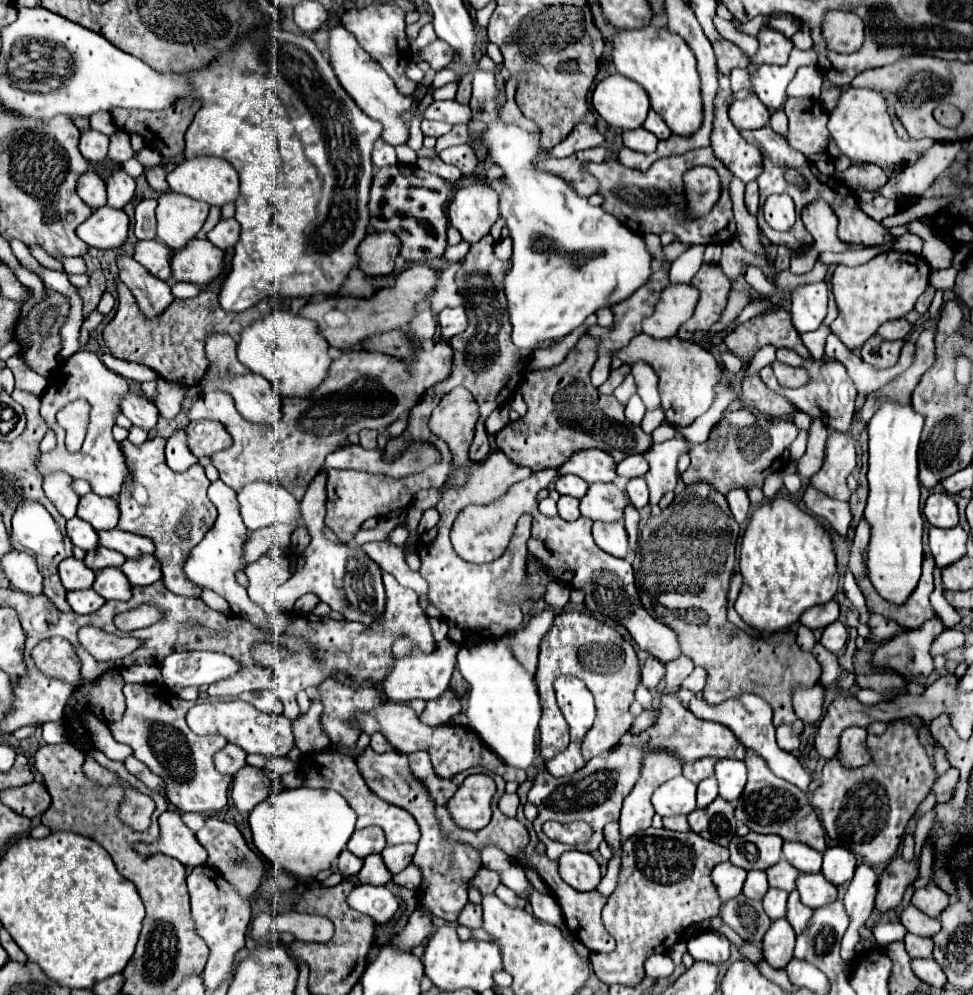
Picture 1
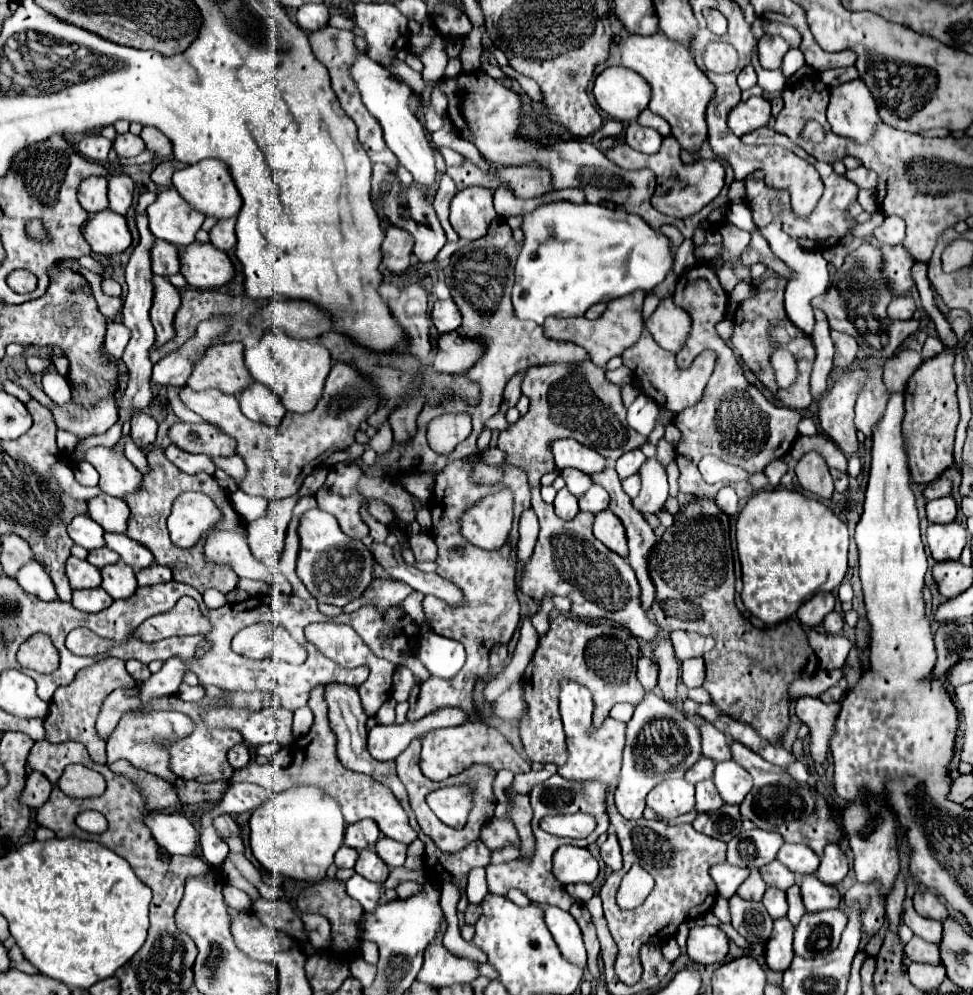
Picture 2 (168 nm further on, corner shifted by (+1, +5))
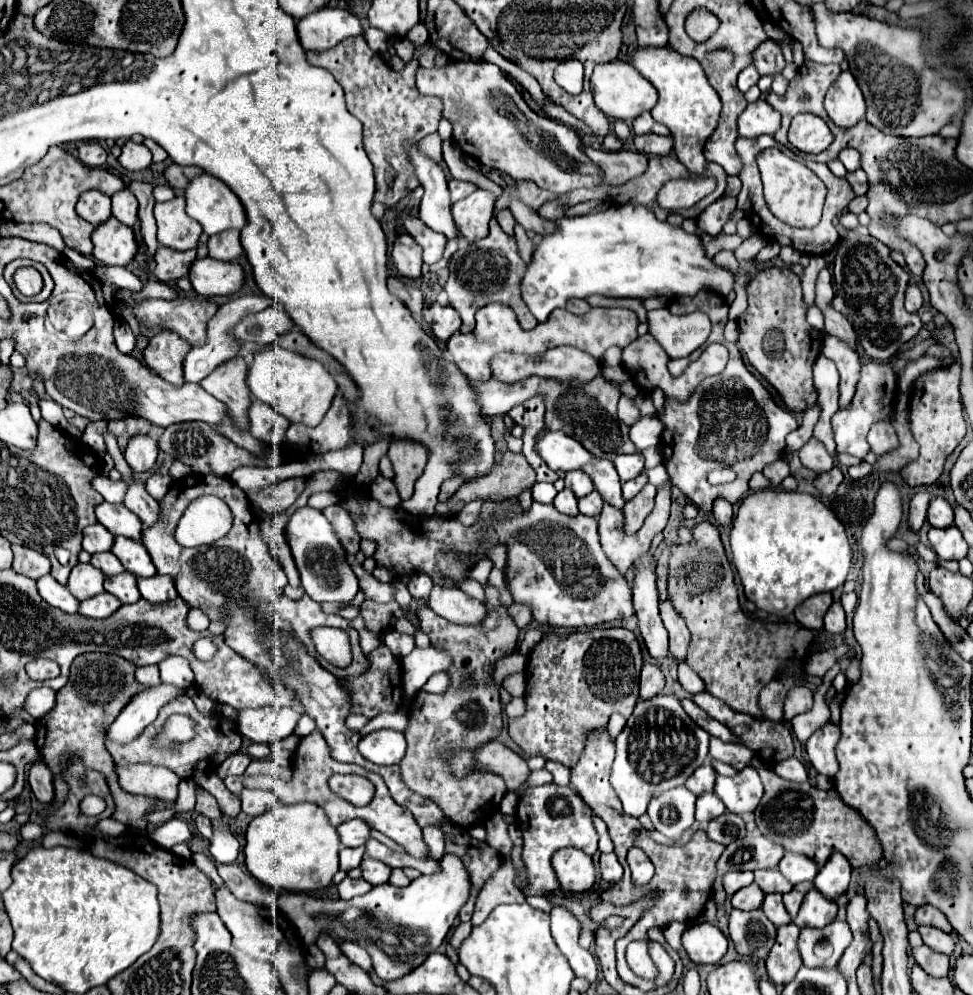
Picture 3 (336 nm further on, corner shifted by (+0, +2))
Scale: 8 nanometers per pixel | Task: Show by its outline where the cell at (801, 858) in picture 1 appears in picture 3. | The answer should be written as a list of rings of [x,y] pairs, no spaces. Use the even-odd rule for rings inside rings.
[[[792,852],[784,854],[784,858],[778,864],[778,870],[792,884],[814,880],[814,876],[818,874],[818,866],[810,858],[802,856],[802,854],[792,854]]]

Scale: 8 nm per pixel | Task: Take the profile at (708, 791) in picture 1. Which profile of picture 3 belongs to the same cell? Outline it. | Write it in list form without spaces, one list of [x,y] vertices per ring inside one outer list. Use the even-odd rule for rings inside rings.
[[[714,792],[700,794],[696,800],[696,822],[700,822],[700,826],[706,826],[710,820],[724,814],[724,810],[724,804]]]

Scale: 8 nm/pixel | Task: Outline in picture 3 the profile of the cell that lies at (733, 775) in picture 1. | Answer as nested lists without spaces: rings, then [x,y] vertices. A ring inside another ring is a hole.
[[[746,766],[732,778],[718,776],[714,794],[724,802],[726,810],[734,814],[754,812],[762,798],[762,782],[760,782],[758,772]]]

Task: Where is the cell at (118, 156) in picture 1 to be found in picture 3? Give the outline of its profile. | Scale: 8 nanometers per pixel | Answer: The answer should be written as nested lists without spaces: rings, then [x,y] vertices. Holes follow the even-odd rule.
[[[128,140],[122,146],[122,154],[120,154],[118,162],[126,170],[142,170],[142,168],[148,168],[152,164],[152,154],[144,144],[134,144],[132,140]]]

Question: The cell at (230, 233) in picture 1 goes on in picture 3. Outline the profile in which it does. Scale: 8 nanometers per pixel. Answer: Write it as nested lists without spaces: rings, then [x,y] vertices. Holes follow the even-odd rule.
[[[224,230],[208,240],[208,252],[214,260],[234,262],[244,252],[240,244],[240,230]]]

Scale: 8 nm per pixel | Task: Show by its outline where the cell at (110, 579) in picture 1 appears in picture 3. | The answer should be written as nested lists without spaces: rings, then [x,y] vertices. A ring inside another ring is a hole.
[[[122,572],[118,576],[106,578],[104,588],[110,594],[114,594],[122,604],[132,604],[132,602],[138,602],[138,598],[142,598],[142,594],[138,592],[138,586],[136,586],[136,576],[130,572]]]

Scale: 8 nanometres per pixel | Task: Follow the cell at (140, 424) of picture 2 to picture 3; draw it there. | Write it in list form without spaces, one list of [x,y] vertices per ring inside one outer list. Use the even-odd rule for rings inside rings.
[[[134,436],[128,442],[126,452],[124,452],[128,466],[138,474],[150,472],[154,468],[156,456],[158,456],[158,444],[150,436]]]

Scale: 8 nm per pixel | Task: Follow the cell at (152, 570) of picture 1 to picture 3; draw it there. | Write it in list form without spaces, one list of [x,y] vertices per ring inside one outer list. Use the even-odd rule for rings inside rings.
[[[156,574],[152,578],[138,578],[138,588],[142,592],[142,598],[150,600],[152,604],[162,604],[178,598],[174,580],[170,576]]]

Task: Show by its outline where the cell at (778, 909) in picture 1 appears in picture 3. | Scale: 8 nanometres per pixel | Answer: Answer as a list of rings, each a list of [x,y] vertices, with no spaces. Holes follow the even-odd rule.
[[[766,894],[764,902],[762,902],[762,910],[764,910],[766,918],[768,918],[774,926],[784,926],[784,924],[792,922],[792,920],[790,920],[790,914],[788,914],[786,908],[784,908],[782,896],[778,896],[778,894]]]

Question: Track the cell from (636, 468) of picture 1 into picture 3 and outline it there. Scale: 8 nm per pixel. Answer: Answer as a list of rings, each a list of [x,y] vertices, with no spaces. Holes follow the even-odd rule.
[[[640,452],[624,454],[624,456],[618,456],[614,460],[614,464],[616,464],[616,470],[620,474],[620,480],[628,482],[628,480],[636,478],[638,474],[642,474],[642,470],[644,470],[644,456]]]

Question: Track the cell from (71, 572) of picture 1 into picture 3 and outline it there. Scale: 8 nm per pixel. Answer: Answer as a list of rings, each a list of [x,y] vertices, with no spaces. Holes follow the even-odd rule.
[[[76,564],[72,568],[68,588],[80,602],[88,600],[104,592],[104,574],[98,572],[92,564]]]

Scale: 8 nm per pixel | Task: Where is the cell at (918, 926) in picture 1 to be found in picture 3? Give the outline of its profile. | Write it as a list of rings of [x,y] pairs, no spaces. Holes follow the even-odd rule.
[[[920,926],[918,932],[922,934],[922,940],[926,946],[930,946],[934,952],[940,952],[940,954],[952,954],[954,950],[954,938],[938,928],[932,928],[932,926]]]

